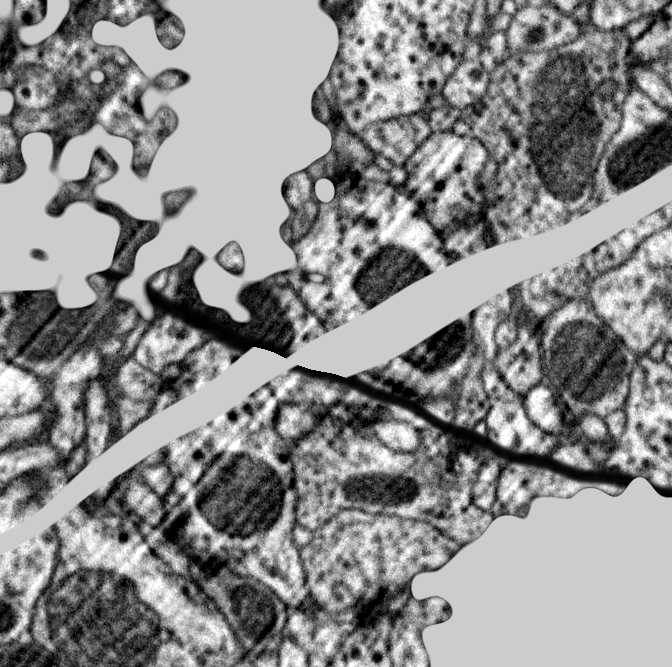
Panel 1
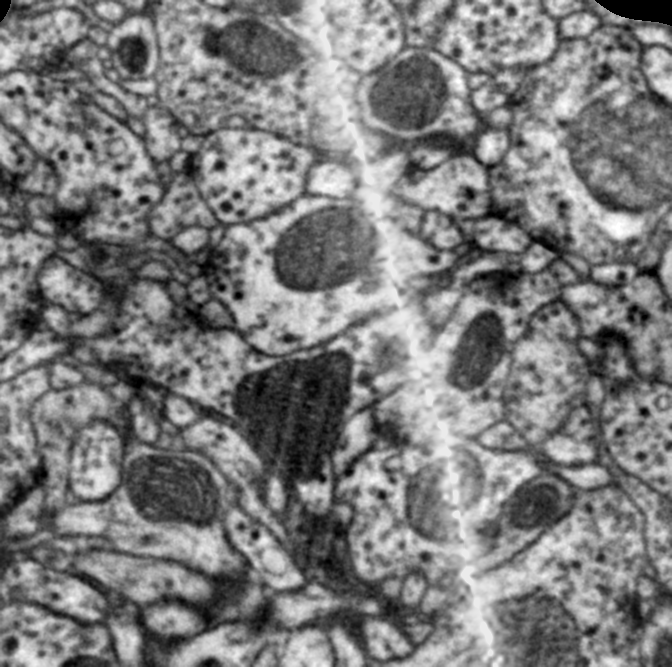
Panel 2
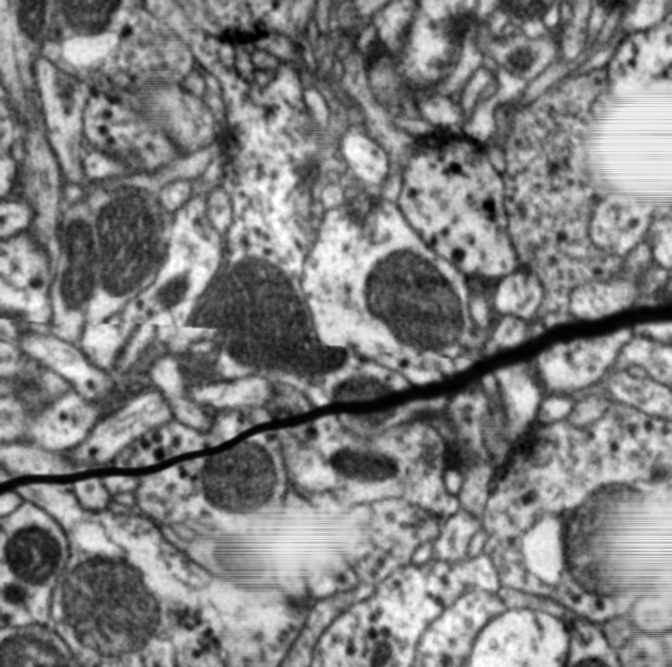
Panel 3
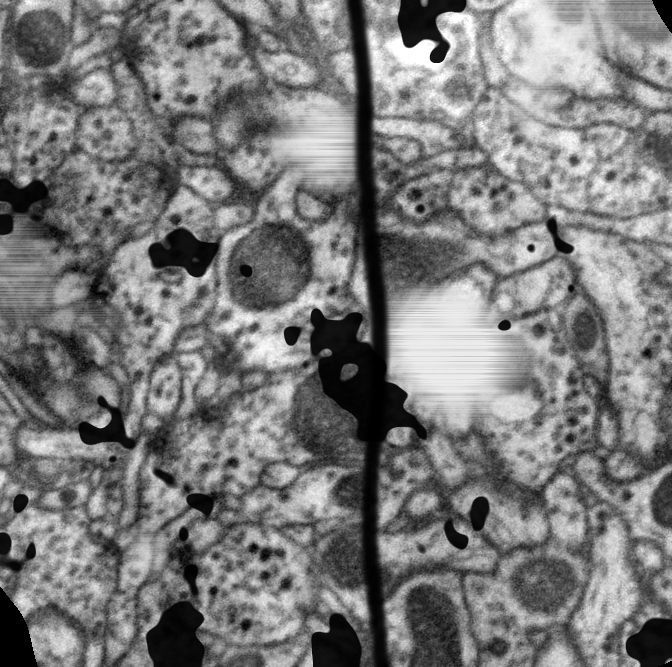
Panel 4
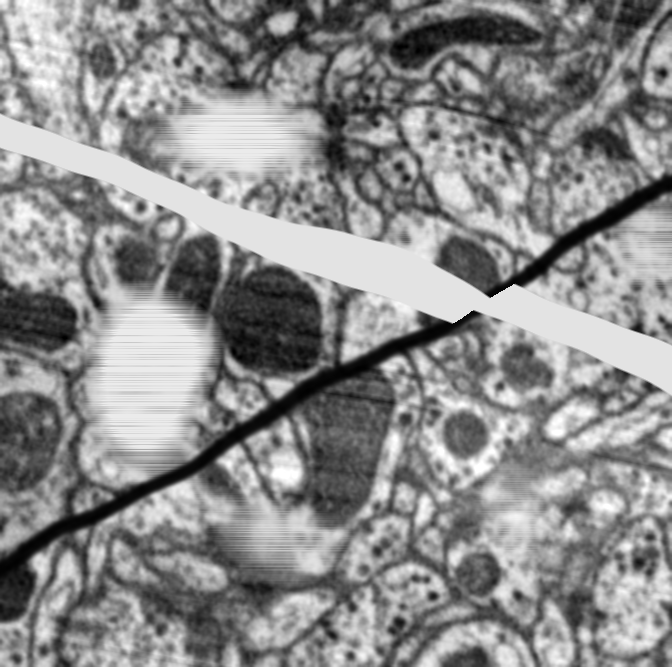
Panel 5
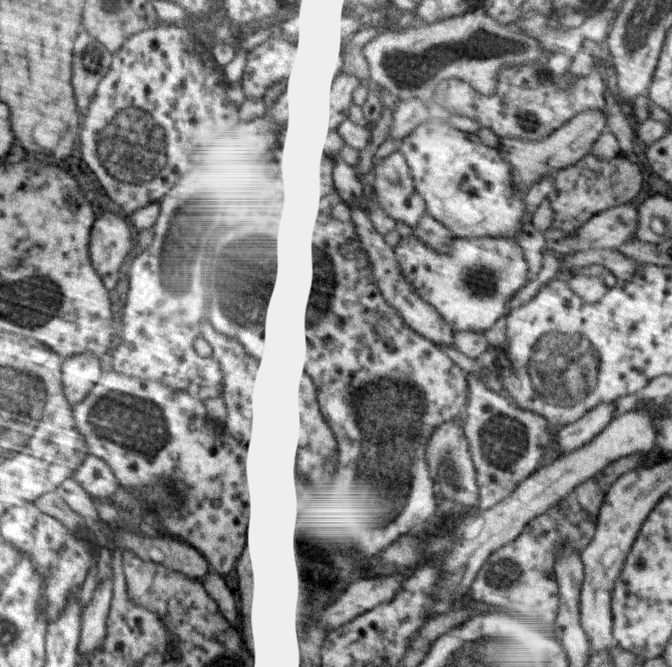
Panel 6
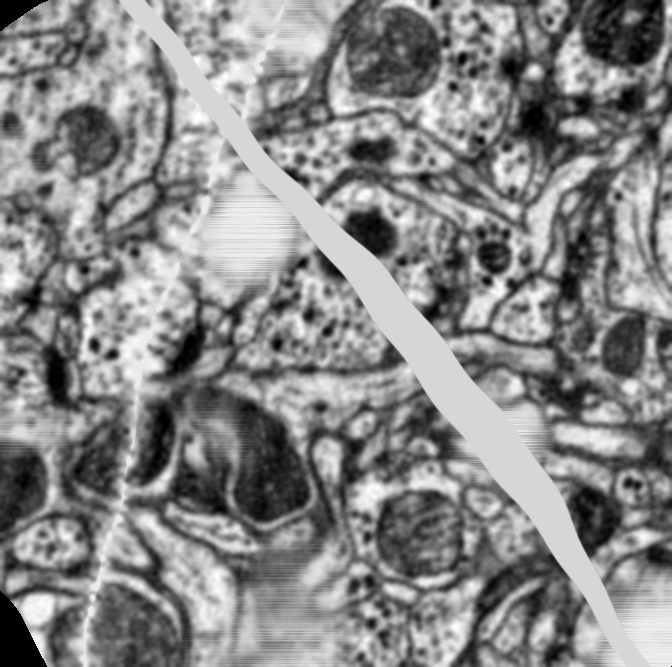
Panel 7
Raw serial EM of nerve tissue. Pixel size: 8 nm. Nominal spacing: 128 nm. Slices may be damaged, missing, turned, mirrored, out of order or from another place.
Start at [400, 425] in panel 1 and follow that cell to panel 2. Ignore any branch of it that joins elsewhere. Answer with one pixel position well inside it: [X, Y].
[441, 304]

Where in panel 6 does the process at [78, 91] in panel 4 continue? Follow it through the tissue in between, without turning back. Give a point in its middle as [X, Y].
[658, 208]

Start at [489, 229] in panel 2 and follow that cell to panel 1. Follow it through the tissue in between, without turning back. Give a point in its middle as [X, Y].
[485, 494]

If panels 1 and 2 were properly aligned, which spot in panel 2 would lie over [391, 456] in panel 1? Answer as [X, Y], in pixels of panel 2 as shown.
[450, 328]

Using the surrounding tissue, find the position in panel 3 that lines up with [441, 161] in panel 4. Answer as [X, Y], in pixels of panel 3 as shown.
[446, 509]

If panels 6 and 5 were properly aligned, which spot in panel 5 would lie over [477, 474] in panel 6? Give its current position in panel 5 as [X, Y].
[443, 468]

